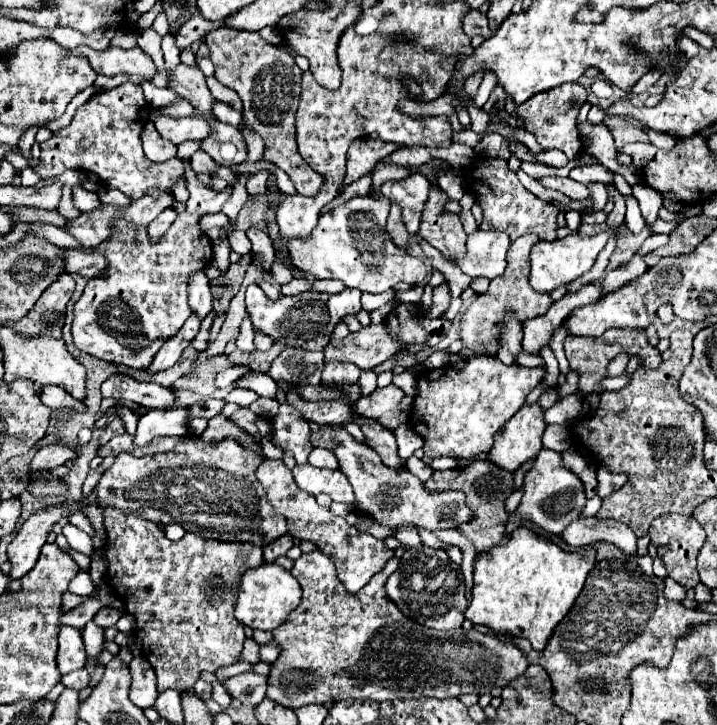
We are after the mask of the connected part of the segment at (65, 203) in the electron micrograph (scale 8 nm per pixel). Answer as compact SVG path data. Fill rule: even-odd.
M64 187L64 193L62 193L62 199L60 199L60 205L56 209L60 215L64 215L66 219L74 219L76 215L80 215L80 211L72 205L72 197L70 197L70 187Z

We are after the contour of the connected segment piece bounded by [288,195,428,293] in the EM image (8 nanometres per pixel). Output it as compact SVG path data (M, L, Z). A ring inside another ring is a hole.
M370 195L354 197L334 211L328 211L320 217L308 239L290 241L288 249L294 265L304 273L312 273L316 279L340 279L346 287L370 293L388 291L400 281L410 285L422 283L428 275L428 267L392 243L386 231L388 211L388 201L376 201Z

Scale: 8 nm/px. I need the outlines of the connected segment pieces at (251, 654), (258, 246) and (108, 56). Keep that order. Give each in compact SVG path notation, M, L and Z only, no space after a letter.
M246 639L238 661L246 661L246 663L258 663L260 661L258 659L258 643L254 639Z
M250 227L250 229L246 231L246 235L248 235L248 239L252 241L252 253L258 253L258 255L262 257L262 261L254 259L252 263L254 263L256 267L268 271L268 269L272 267L274 255L276 255L276 253L274 253L274 247L272 247L272 239L270 239L262 229L258 229L258 227Z
M76 47L72 49L72 53L76 55L86 55L90 59L90 65L96 73L102 73L106 77L112 75L140 75L144 79L154 79L154 75L158 73L152 57L148 53L144 53L140 47L134 47L130 51L122 51L122 49L106 49L102 53L92 51L88 47Z

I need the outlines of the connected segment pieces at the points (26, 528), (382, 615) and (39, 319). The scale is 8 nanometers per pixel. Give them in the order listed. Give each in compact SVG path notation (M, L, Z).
M86 499L56 503L48 505L46 509L34 513L28 521L24 521L18 535L8 545L8 559L12 563L10 579L20 579L36 565L38 553L44 545L44 537L52 531L54 523L58 523L62 517L70 517L72 513L86 513L86 507Z
M314 551L314 553L304 553L298 561L294 561L294 567L292 567L292 575L298 579L300 587L302 587L302 601L300 605L288 615L286 623L282 623L278 629L274 629L274 641L280 645L280 657L270 665L270 675L268 675L268 691L266 691L266 697L274 699L276 703L288 707L288 709L300 709L304 705L310 705L310 703L318 703L318 705L324 705L324 703L336 703L336 701L342 701L342 699L370 699L370 701L390 701L390 699L420 699L420 697L438 697L438 699L446 699L446 697L460 697L462 693L476 693L476 695L482 695L482 693L490 693L496 685L504 687L508 685L512 679L516 679L518 675L522 675L528 667L528 661L526 657L510 643L500 643L498 639L490 637L490 635L482 635L478 631L472 629L472 639L470 639L470 633L464 631L464 629L454 629L454 631L436 631L436 629L428 629L420 623L414 623L414 619L408 619L406 615L402 615L402 611L398 611L398 607L386 597L384 593L384 583L386 579L390 577L390 573L398 567L398 557L392 557L384 569L378 573L378 583L376 579L372 579L372 583L358 591L358 593L350 593L342 587L342 581L338 581L336 577L336 571L334 571L334 565L330 563L330 559L322 553L322 551Z
M60 273L58 279L40 295L36 305L22 317L18 323L10 325L22 335L50 335L62 337L64 309L74 291L74 279L66 273Z

